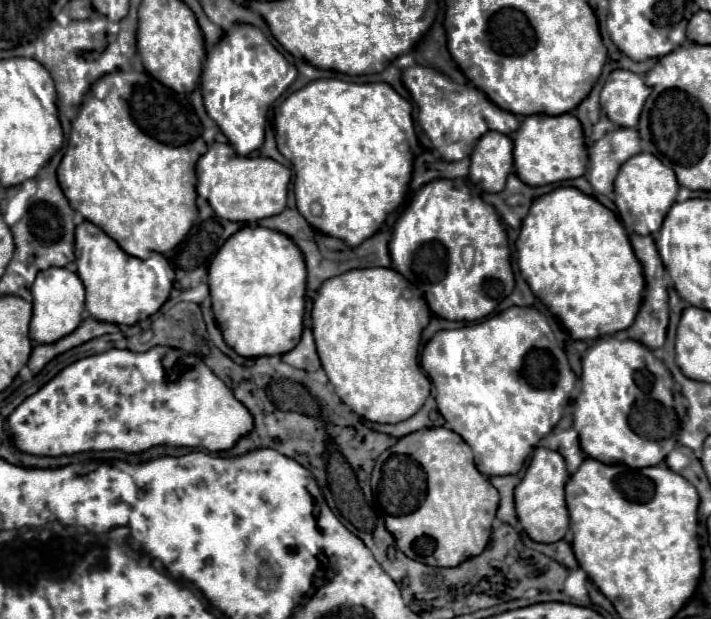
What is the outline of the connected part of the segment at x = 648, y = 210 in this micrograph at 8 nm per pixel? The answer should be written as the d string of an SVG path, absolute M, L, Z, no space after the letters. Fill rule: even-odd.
M647 152L631 156L619 168L619 174L615 178L615 206L617 206L619 218L627 230L643 236L659 232L667 210L677 198L677 192L679 192L679 184L677 184L675 172L667 168L659 158Z

